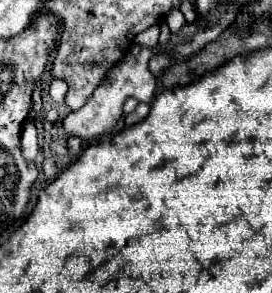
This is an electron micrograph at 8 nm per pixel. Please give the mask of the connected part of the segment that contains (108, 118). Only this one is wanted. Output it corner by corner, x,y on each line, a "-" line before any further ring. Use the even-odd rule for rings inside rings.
158,45
156,47
142,47
138,55
124,55
108,73
106,79
96,87
96,91
92,93
92,97
88,99
88,103
70,113
64,119
64,131
68,135
78,135
80,139
96,139
98,135
106,135
110,133
118,119
122,117
122,105
128,97
134,97
138,101
150,103
154,97
154,89
156,89
156,79
148,69
148,61
150,57
154,57
158,53

